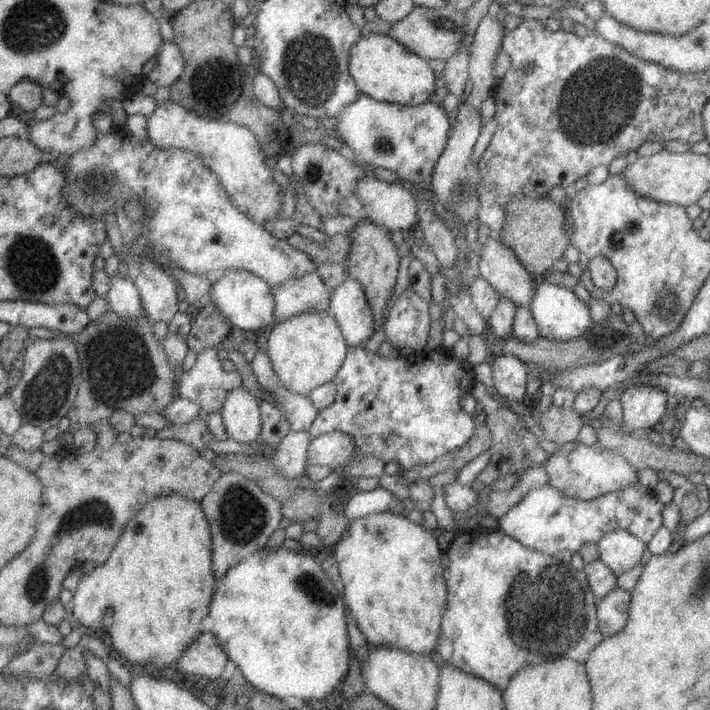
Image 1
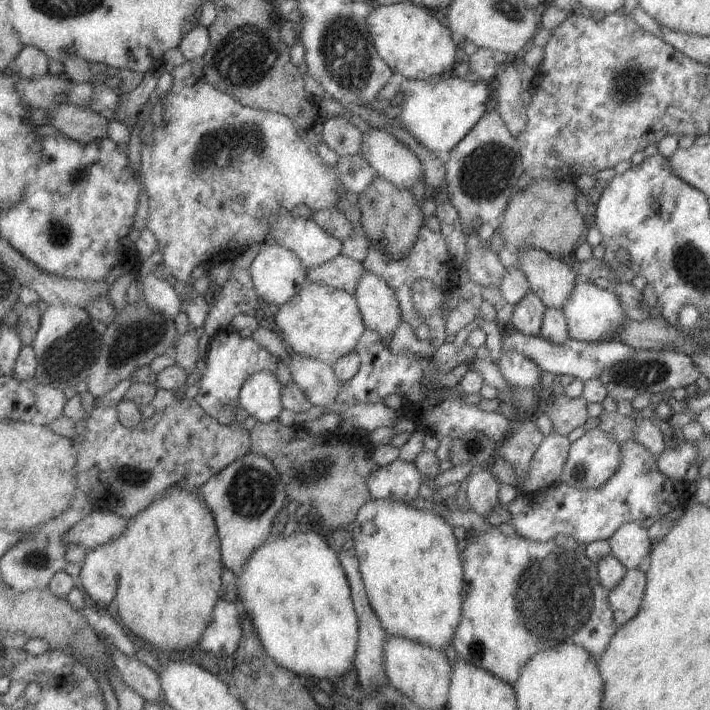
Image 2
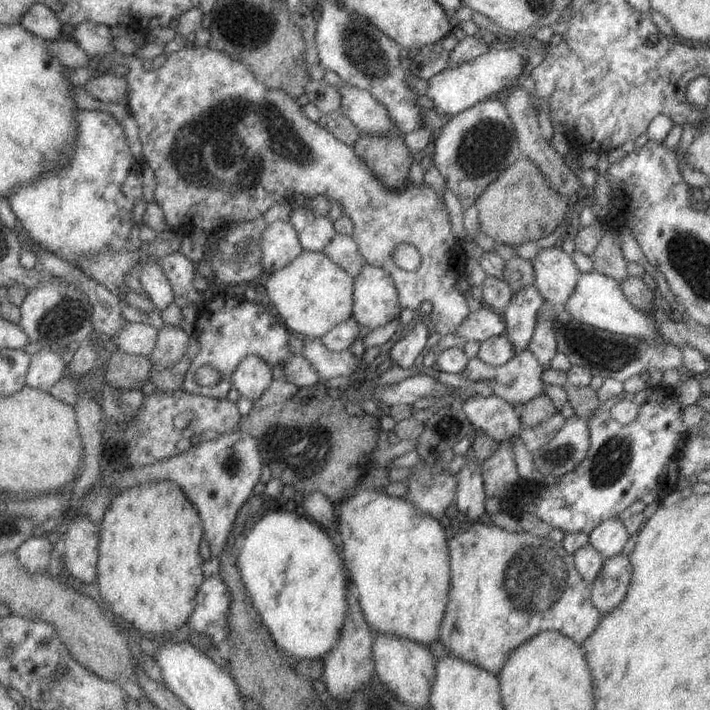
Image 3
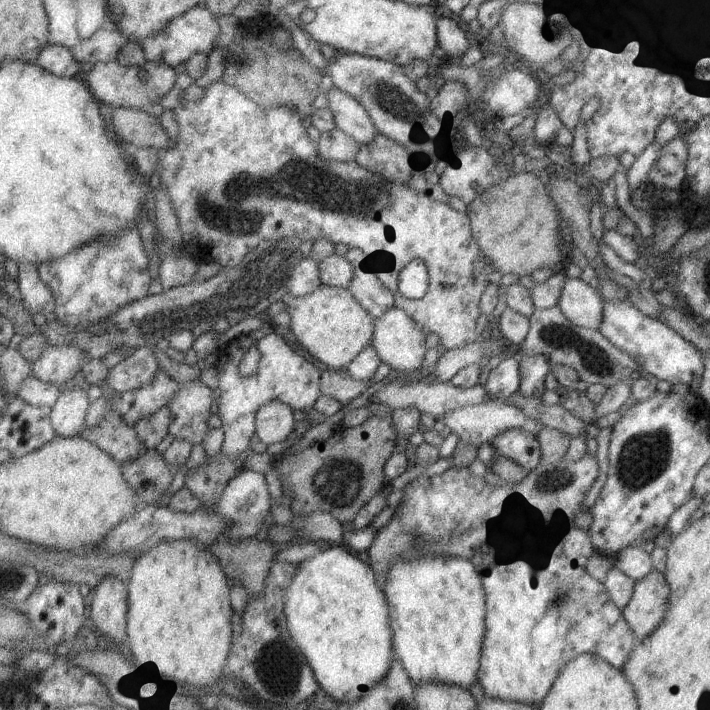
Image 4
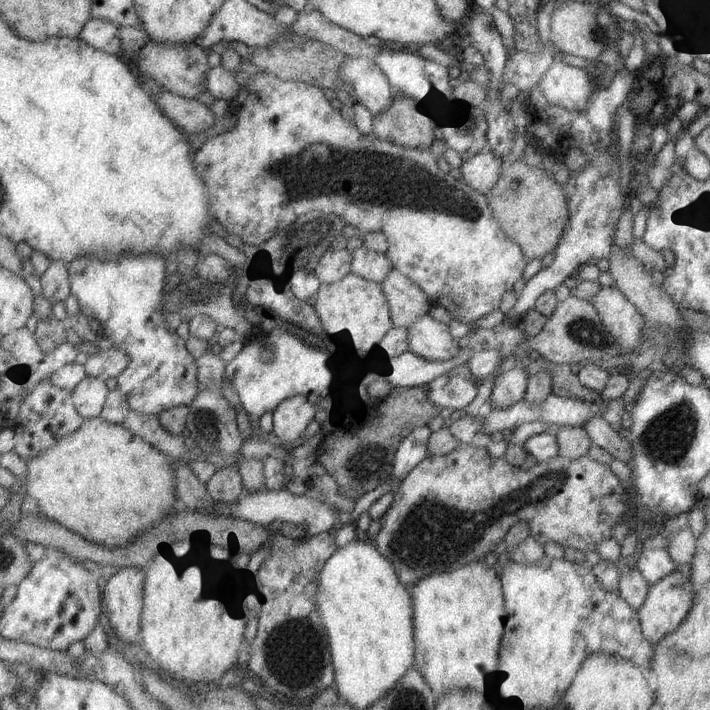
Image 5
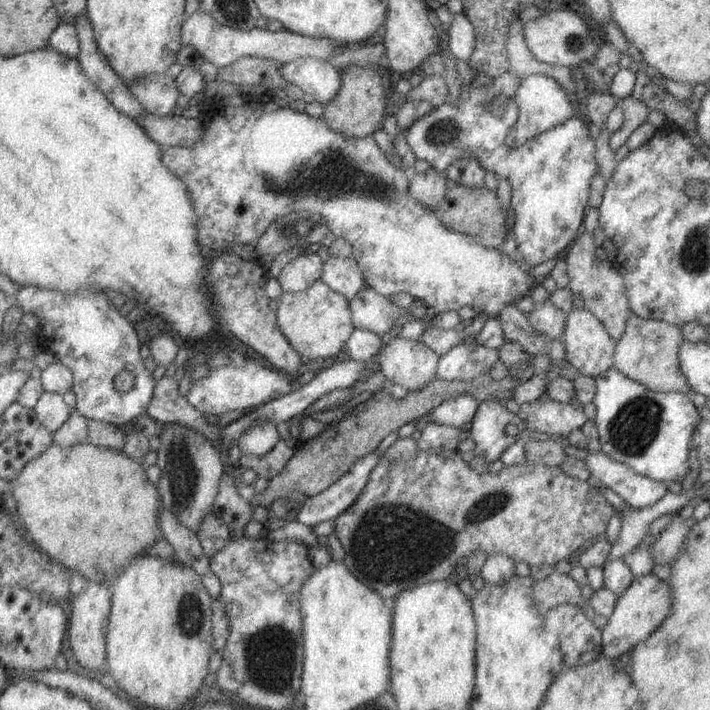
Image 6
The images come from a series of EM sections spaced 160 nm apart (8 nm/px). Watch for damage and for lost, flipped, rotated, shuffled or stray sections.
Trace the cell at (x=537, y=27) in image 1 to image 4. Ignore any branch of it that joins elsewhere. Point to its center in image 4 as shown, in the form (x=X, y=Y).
(x=635, y=89)

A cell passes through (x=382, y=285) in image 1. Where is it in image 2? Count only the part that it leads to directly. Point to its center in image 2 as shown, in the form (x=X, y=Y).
(x=390, y=217)

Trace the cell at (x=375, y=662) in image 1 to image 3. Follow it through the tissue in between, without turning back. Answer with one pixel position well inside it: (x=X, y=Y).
(x=407, y=669)

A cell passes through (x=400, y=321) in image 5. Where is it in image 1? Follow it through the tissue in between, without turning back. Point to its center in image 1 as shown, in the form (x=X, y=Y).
(x=307, y=295)

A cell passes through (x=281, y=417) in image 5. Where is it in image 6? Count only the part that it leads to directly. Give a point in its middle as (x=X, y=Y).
(x=257, y=441)

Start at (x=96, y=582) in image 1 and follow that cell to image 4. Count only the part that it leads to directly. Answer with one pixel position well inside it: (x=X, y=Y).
(x=175, y=617)

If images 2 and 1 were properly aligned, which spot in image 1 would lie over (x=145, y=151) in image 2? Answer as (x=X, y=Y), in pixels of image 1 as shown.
(x=120, y=188)

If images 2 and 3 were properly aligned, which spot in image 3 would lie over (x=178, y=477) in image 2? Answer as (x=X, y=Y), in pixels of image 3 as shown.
(x=160, y=441)

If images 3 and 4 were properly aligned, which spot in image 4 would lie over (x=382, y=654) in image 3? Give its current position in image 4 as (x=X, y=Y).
(x=410, y=680)

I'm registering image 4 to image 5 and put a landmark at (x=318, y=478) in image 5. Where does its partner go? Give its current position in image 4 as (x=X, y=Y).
(x=306, y=495)

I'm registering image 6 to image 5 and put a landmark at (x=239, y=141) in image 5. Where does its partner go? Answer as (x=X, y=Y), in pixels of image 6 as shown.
(x=194, y=148)

